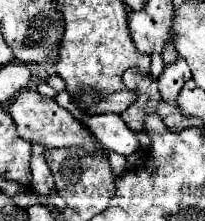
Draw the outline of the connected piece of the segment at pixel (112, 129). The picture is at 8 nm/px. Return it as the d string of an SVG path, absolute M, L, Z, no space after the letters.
M104 113L104 115L86 115L82 125L86 125L92 135L106 147L106 151L114 151L118 155L132 155L140 143L136 135L126 127L120 115Z

